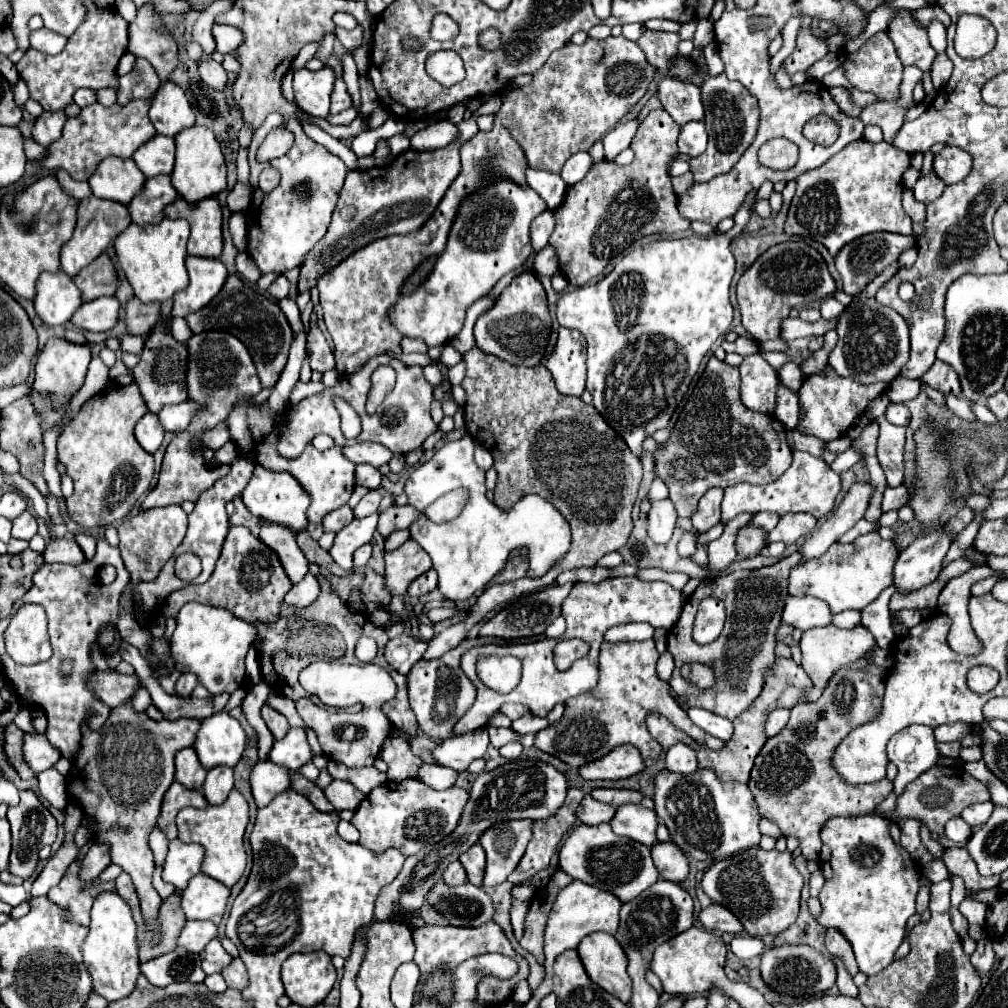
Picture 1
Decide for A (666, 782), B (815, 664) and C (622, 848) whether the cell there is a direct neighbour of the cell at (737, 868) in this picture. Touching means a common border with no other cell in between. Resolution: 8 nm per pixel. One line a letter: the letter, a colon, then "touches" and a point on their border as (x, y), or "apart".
A: touches (741, 851)
B: apart
C: apart

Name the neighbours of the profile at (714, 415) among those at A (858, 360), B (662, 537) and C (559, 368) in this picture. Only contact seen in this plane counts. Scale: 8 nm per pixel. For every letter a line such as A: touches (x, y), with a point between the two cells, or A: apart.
A: apart
B: touches (672, 504)
C: apart

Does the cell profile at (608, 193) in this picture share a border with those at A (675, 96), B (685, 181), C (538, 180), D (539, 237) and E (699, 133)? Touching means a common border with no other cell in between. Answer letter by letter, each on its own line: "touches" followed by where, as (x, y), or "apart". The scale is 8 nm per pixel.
A: touches (671, 117)
B: touches (672, 186)
C: touches (563, 199)
D: touches (553, 227)
E: touches (677, 139)

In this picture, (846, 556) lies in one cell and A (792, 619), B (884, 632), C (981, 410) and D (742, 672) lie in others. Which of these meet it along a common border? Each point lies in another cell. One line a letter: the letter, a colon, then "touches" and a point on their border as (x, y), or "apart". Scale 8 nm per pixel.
A: touches (815, 598)
B: touches (877, 597)
C: apart
D: touches (788, 578)

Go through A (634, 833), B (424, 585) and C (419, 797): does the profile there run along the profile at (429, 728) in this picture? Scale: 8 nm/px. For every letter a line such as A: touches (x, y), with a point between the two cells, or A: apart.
A: apart
B: apart
C: apart

